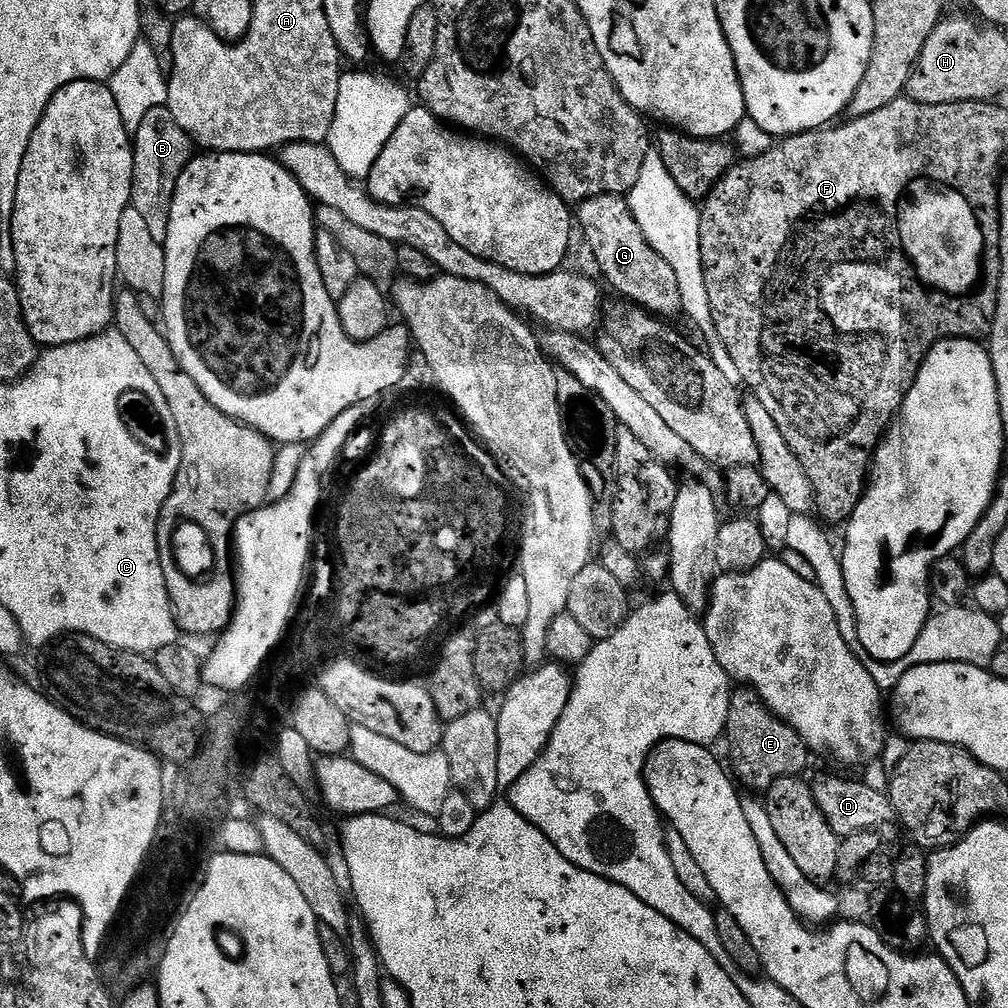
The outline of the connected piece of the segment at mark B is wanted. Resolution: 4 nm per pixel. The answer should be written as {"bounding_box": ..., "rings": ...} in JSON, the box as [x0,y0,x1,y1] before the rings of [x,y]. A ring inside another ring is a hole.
{"bounding_box":[131,106,194,244],"rings":[[[167,106],[150,110],[146,118],[142,118],[142,126],[134,134],[132,146],[134,154],[134,178],[132,179],[131,207],[142,214],[147,223],[154,242],[163,244],[170,226],[170,206],[178,186],[178,178],[182,178],[182,170],[192,161],[194,145],[192,139],[174,122],[174,114],[170,114]]]}

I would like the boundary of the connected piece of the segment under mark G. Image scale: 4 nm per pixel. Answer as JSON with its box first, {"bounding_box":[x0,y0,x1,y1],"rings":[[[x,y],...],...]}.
{"bounding_box":[574,196,682,318],"rings":[[[599,196],[584,200],[574,212],[574,220],[584,231],[584,240],[596,259],[602,275],[608,284],[620,296],[633,300],[633,305],[643,311],[651,312],[661,318],[680,316],[682,312],[682,294],[678,290],[678,277],[670,267],[670,262],[646,242],[646,234],[642,234],[642,226],[632,213],[624,196]]]}

